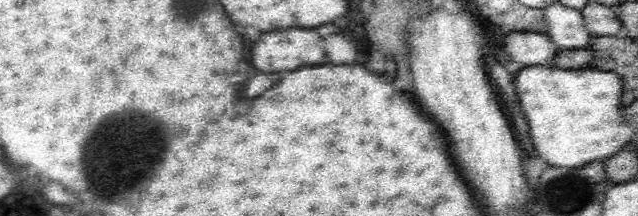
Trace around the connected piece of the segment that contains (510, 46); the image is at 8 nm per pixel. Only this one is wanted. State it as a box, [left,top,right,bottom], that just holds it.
[505,31,559,67]

